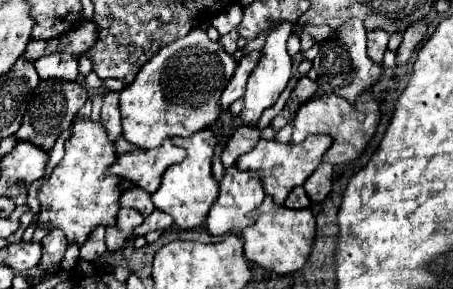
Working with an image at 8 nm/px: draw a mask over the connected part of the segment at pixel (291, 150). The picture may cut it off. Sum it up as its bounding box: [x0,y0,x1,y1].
[236,134,332,204]

